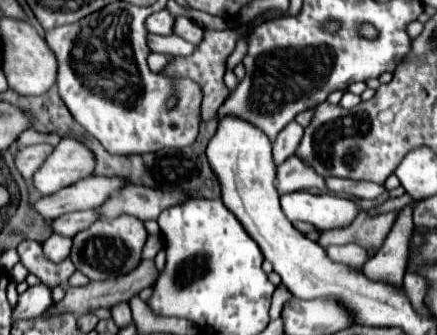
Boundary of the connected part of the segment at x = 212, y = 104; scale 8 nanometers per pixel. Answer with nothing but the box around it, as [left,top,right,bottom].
[164,28,244,120]

